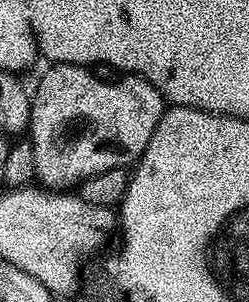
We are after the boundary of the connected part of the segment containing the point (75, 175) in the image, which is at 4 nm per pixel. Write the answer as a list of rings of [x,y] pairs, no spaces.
[[[78,64],[48,66],[31,103],[36,180],[49,190],[72,190],[104,171],[135,165],[166,107],[164,95],[141,76],[124,74],[112,82],[100,81]]]

